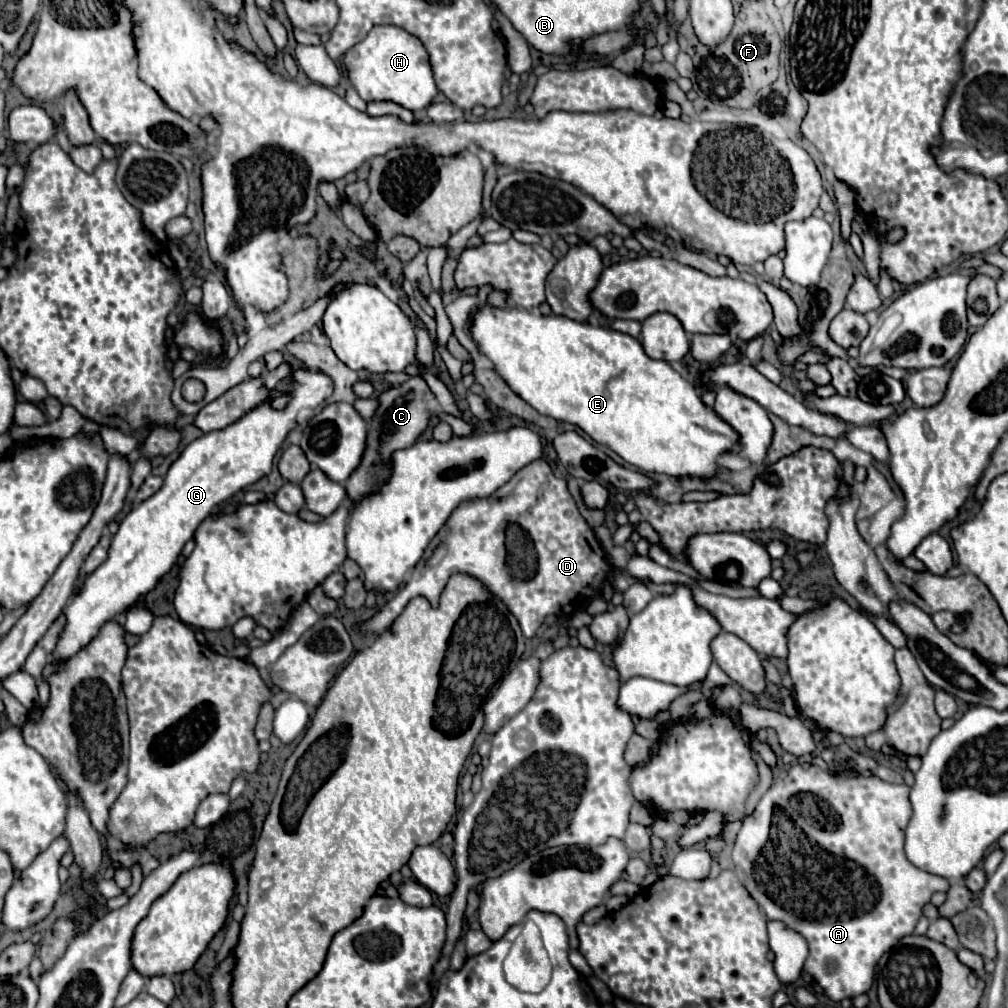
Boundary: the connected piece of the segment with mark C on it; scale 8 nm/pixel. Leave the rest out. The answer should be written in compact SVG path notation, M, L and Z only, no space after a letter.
M422 374L412 376L408 382L400 384L398 388L386 390L378 398L380 408L378 408L376 416L368 422L368 446L366 446L366 452L362 456L360 466L352 472L352 476L348 478L348 484L346 484L346 492L354 502L358 502L362 496L366 496L370 492L378 492L378 488L390 476L390 456L392 456L392 452L400 450L400 448L408 448L426 430L428 420L430 420L430 414L426 410L426 402L432 400L432 398L434 396L432 396L426 380L422 378Z

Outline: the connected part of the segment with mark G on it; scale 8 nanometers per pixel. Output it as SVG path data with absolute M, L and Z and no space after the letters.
M308 368L292 370L290 384L286 388L290 400L282 410L272 408L270 402L262 402L234 424L202 434L190 442L168 468L162 488L142 504L134 506L122 520L112 538L106 562L86 576L80 590L72 594L70 604L64 608L66 624L58 634L58 642L52 652L54 662L68 662L76 652L92 642L106 622L134 606L140 596L148 594L156 582L170 572L184 544L194 536L200 522L210 516L214 508L228 502L242 488L270 474L278 448L296 428L296 412L304 406L322 404L332 390L332 380L324 372L312 372Z

